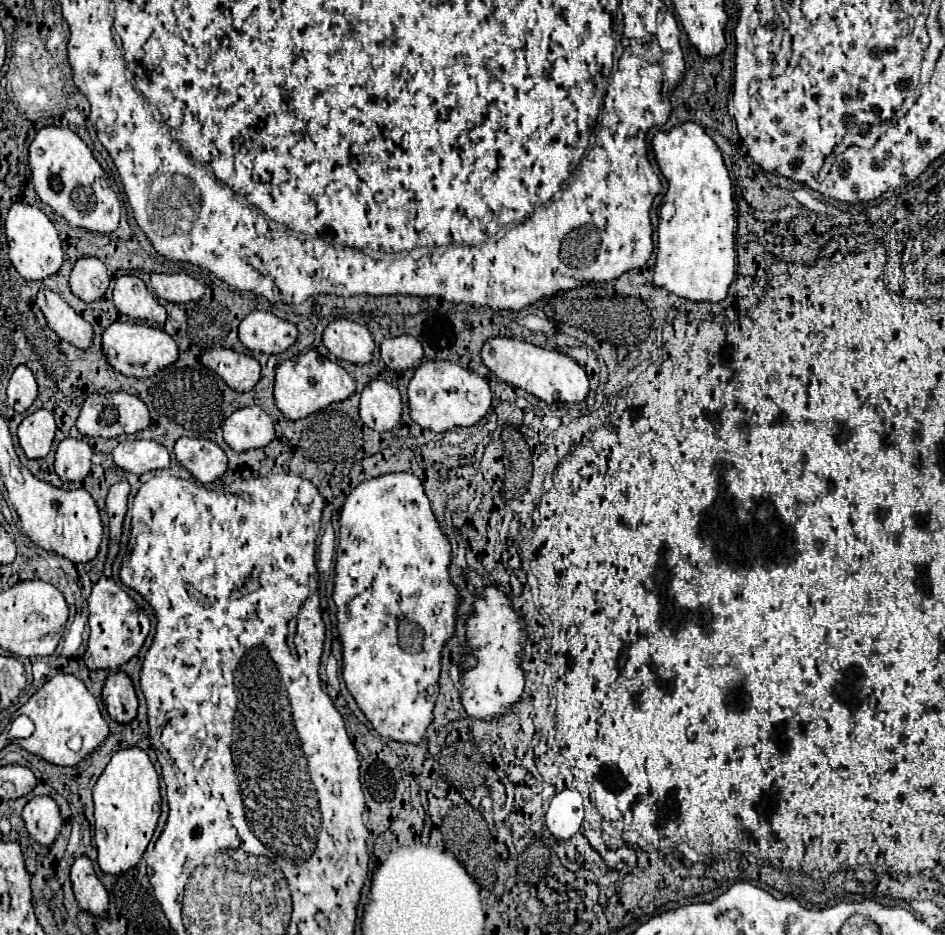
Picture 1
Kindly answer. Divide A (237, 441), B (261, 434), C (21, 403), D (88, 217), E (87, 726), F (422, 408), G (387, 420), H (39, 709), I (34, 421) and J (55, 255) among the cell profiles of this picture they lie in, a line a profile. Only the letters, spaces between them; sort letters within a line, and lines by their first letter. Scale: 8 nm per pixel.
A B
C
D
E H
F
G
I
J

